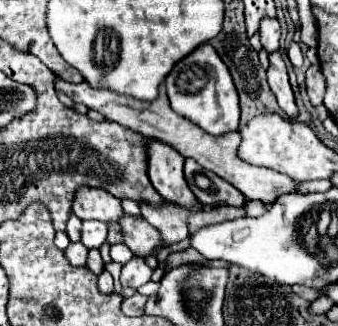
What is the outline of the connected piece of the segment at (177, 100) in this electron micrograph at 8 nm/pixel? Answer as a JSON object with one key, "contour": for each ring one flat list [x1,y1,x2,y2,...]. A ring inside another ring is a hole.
{"contour":[[209,43,199,45,199,49,183,57,183,61,175,63,171,73,165,77,165,85,167,85,171,107,179,115,195,121,195,125,199,125,207,133,223,135,227,131,237,131,239,127,237,89,233,85,227,65,221,61,217,51]]}

